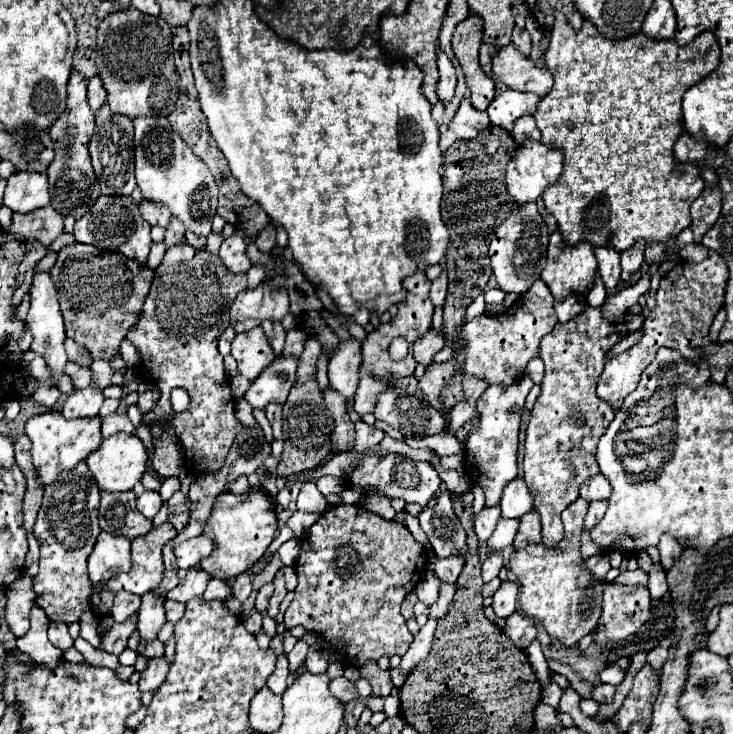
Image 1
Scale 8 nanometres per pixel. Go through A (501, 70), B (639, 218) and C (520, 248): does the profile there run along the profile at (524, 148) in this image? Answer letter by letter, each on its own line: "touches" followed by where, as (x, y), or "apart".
A: apart
B: touches (562, 164)
C: touches (526, 203)

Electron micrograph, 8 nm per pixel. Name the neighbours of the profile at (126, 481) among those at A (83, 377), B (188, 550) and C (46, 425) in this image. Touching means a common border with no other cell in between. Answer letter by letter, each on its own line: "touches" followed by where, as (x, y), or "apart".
A: apart
B: apart
C: touches (94, 451)

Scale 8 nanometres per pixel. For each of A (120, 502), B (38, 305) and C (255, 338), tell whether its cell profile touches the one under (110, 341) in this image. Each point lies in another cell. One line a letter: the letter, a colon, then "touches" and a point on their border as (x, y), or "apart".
A: apart
B: touches (58, 303)
C: apart

